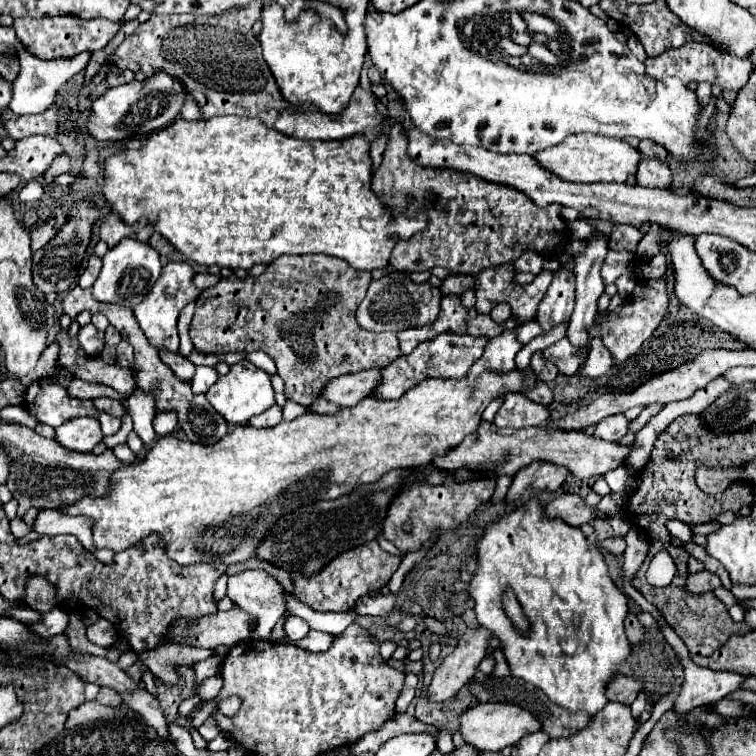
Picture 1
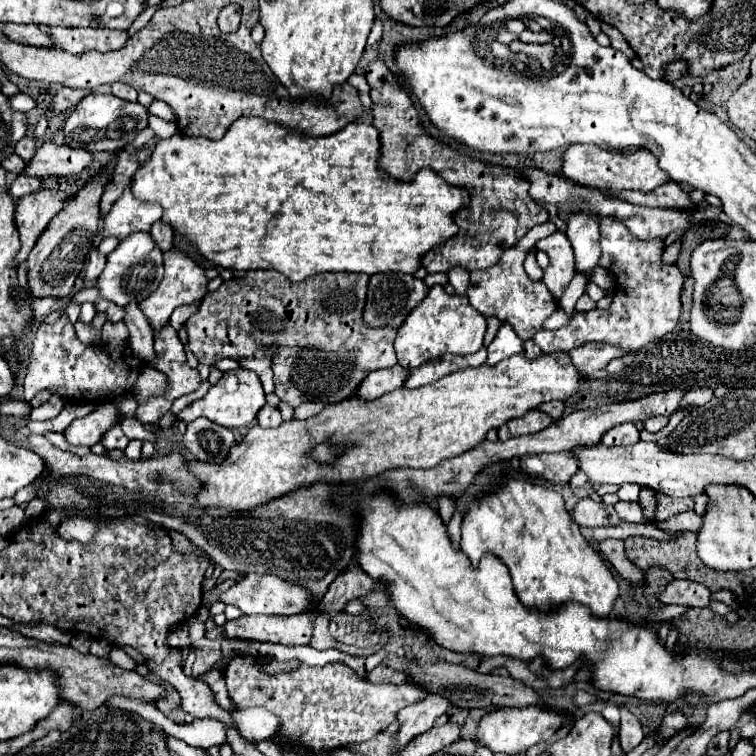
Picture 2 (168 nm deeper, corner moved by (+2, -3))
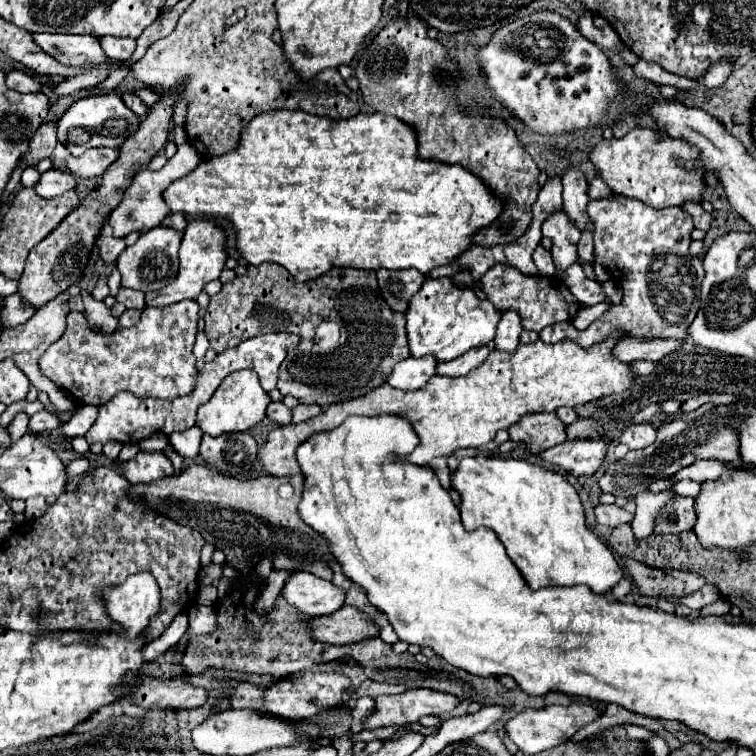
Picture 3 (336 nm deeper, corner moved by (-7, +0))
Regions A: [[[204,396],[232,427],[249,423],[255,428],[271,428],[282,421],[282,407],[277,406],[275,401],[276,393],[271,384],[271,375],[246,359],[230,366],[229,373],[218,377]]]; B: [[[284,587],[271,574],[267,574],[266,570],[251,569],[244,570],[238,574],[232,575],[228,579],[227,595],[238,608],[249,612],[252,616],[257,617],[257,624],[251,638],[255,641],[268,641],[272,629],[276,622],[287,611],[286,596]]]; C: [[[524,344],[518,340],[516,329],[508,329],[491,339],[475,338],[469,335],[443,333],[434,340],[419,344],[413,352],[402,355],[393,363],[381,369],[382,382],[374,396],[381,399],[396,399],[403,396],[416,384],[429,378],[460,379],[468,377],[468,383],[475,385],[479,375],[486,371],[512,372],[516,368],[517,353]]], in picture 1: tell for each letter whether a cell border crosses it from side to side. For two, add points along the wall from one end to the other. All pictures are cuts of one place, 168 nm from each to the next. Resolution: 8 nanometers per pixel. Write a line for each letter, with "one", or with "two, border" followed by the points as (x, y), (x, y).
A: two, border (276, 403), (273, 403), (261, 413), (254, 415), (248, 422)
B: one
C: two, border (488, 339), (481, 355), (468, 369), (467, 376)

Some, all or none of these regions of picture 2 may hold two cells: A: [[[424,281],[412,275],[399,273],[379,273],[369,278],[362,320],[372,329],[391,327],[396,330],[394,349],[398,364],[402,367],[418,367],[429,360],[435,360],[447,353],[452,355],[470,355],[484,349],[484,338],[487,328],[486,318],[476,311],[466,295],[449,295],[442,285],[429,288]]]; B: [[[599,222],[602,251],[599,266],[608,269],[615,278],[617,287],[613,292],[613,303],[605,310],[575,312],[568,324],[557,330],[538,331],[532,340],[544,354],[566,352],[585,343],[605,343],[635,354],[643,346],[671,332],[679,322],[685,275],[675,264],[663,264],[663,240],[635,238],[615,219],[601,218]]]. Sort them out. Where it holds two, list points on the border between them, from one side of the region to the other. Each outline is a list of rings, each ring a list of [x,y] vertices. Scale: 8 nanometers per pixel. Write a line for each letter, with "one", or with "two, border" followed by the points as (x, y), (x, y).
A: two, border (430, 288), (423, 300), (395, 329)
B: one

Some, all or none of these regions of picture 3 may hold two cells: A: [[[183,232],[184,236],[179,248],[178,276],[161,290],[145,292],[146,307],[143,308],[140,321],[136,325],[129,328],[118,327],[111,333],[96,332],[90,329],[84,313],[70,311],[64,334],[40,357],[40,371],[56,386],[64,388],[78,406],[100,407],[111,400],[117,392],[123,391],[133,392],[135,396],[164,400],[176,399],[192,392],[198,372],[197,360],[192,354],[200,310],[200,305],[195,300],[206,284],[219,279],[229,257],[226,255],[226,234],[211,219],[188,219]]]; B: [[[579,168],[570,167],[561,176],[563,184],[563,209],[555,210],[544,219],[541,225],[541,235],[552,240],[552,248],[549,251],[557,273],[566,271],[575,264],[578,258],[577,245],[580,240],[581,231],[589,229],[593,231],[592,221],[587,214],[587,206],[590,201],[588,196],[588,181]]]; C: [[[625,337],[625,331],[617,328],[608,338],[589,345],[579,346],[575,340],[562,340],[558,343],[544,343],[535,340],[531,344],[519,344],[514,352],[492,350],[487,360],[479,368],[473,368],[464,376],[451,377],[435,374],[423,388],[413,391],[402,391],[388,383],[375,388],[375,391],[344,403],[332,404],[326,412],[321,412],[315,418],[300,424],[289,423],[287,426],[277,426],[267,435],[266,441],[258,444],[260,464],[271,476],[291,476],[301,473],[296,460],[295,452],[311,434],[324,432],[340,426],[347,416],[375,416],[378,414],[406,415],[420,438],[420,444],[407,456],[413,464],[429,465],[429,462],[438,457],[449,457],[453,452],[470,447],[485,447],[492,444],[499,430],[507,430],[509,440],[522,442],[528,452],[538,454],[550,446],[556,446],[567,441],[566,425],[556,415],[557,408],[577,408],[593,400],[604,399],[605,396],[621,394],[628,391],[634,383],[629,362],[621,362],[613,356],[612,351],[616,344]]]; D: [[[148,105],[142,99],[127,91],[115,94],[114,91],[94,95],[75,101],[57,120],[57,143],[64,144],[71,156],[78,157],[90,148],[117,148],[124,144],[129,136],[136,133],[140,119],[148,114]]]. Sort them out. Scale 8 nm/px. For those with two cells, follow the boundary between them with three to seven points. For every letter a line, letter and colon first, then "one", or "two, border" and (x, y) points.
A: two, border (194, 300), (186, 298), (163, 306), (146, 306)
B: two, border (563, 209), (571, 220), (581, 230)
C: two, border (555, 413), (547, 411), (526, 414), (507, 430)
D: two, border (121, 95), (121, 99), (141, 118)

